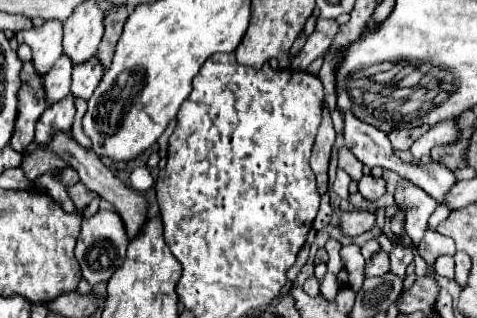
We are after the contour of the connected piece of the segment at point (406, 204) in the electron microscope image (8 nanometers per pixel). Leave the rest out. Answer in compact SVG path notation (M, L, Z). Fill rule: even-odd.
M399 180L395 188L395 202L405 214L405 232L417 244L427 232L427 220L433 214L437 202L409 180Z

